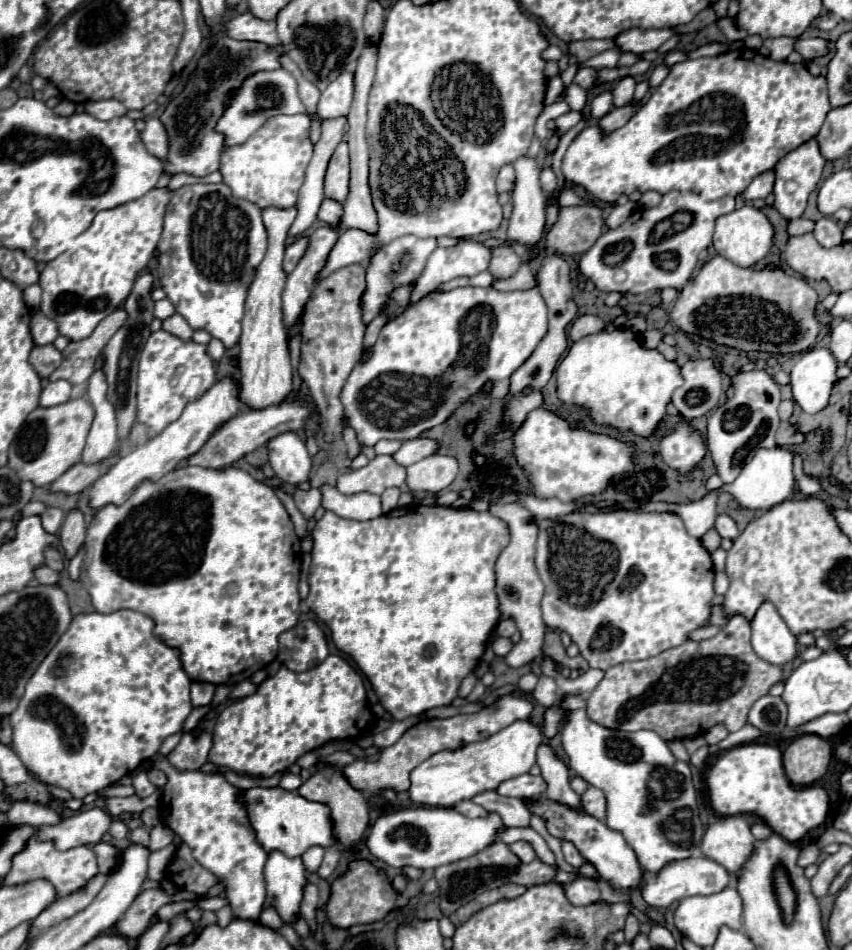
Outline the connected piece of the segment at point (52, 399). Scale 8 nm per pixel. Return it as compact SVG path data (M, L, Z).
M51 381L51 383L47 383L47 387L43 389L41 399L39 399L39 405L41 405L41 407L61 405L61 403L69 401L71 389L73 389L73 387L69 385L69 381Z

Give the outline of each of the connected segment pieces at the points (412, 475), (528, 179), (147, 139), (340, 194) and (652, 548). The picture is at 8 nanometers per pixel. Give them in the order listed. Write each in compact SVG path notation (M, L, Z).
M431 455L407 467L409 491L427 491L437 495L457 477L457 459L449 455Z
M519 157L515 163L515 173L517 173L517 181L515 181L515 189L513 189L513 213L509 217L509 225L507 225L507 237L515 243L521 243L525 247L533 247L539 243L539 239L543 237L543 229L545 229L545 201L547 195L539 185L539 165L535 159L531 157Z
M157 117L145 121L145 129L141 131L141 141L149 155L163 159L167 155L167 133L163 123Z
M339 143L325 175L325 197L343 203L349 193L349 151L347 143Z
M577 511L577 513L563 515L559 519L537 521L537 527L539 527L539 537L537 537L535 567L537 567L541 581L545 583L545 595L543 595L543 601L541 601L543 621L551 629L567 631L571 635L573 643L579 645L581 655L589 661L591 667L605 671L605 669L619 665L623 661L639 661L639 659L655 657L655 655L663 653L671 647L685 643L687 635L693 629L707 625L707 619L709 619L709 613L711 613L709 601L715 595L715 591L713 591L713 563L711 563L707 549L701 545L701 541L691 537L685 531L685 525L683 525L679 515L675 515L675 513L643 513L643 511L615 511L615 513L595 513L593 515L589 511Z

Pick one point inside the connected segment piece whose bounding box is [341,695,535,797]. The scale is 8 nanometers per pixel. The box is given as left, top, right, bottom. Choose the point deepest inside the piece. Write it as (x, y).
(430, 736)

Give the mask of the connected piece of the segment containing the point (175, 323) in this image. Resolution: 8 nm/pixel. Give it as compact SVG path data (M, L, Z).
M179 313L167 317L163 321L163 329L169 331L169 333L173 333L173 335L177 335L177 337L181 337L181 339L185 339L185 341L191 339L191 335L193 335L193 329L189 327L189 323Z

